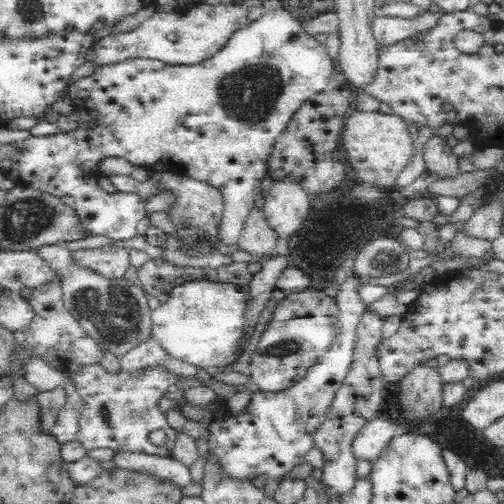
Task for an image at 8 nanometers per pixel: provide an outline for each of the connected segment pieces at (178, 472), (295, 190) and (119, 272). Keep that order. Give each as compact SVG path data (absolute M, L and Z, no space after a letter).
M117 451L113 462L118 468L146 473L160 481L168 481L180 489L193 482L189 467L172 456Z
M284 176L272 181L262 209L276 235L288 238L300 228L312 201L297 178Z
M112 245L92 250L74 250L71 258L80 267L90 268L108 279L123 278L130 265L129 250Z

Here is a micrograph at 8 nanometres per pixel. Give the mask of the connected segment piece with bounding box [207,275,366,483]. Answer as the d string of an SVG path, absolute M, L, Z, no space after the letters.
M358 276L348 277L339 287L335 297L340 314L336 325L336 336L319 361L311 366L306 378L292 388L282 392L257 391L250 403L238 415L228 414L226 418L208 423L209 458L216 463L220 475L236 481L257 481L286 478L287 472L304 462L304 456L314 448L317 428L326 420L336 391L343 384L349 372L356 342L356 328L365 314L366 306L359 296L357 287L362 286Z

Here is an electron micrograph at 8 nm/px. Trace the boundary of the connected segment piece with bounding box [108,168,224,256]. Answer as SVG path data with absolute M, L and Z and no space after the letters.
M153 168L153 173L150 173L148 175L148 180L144 180L144 182L139 182L138 180L135 180L133 177L131 177L130 175L112 175L112 176L108 176L109 180L113 183L113 186L115 186L115 188L118 190L118 192L132 192L132 194L138 194L138 196L140 196L140 198L142 198L142 200L144 200L145 202L148 199L151 199L153 196L159 195L160 193L170 193L172 194L172 197L174 197L174 200L172 200L172 204L170 204L170 206L168 206L168 208L166 208L166 210L164 210L164 212L166 214L168 214L168 218L170 218L170 222L174 222L176 229L178 229L176 232L176 236L180 236L180 241L178 241L178 239L176 239L174 237L174 234L168 234L168 238L170 241L170 245L163 245L161 248L166 248L167 246L173 246L174 248L180 248L180 249L184 249L184 252L187 252L189 254L191 254L192 256L204 256L204 254L209 253L209 252L216 252L216 243L221 243L222 245L224 245L224 243L222 243L222 241L220 241L220 236L218 236L218 232L220 232L219 230L219 226L220 223L222 222L223 219L223 210L224 210L224 199L222 196L222 193L220 192L219 188L216 188L214 186L212 186L211 184L208 184L206 182L202 182L200 180L196 180L195 178L192 178L191 176L188 176L185 173L178 173L176 171L172 171L169 168Z

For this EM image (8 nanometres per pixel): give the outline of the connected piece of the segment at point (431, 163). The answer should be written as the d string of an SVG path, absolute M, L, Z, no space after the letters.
M434 134L428 140L423 140L423 160L430 172L436 172L440 179L454 178L462 172L458 167L458 158L452 153L452 147L446 143L443 136Z

